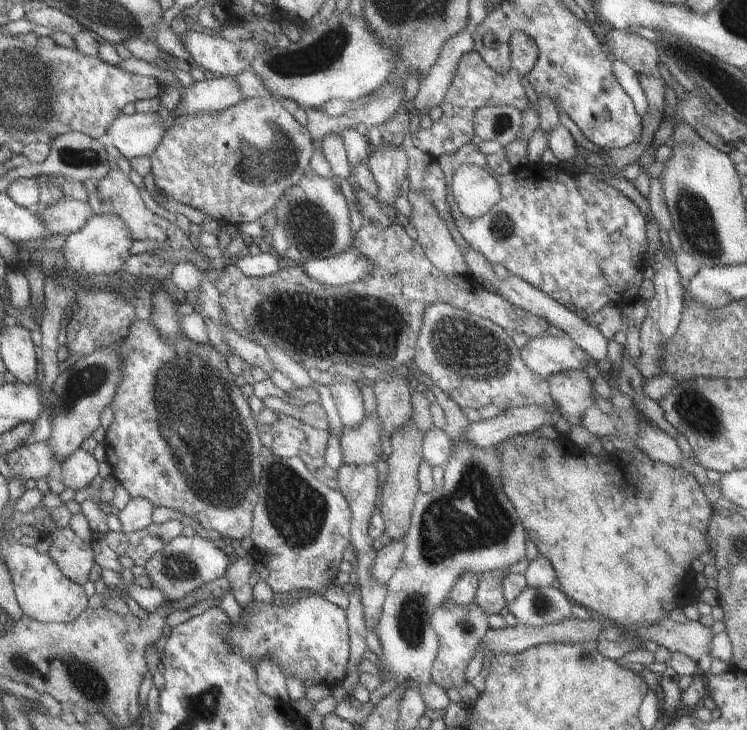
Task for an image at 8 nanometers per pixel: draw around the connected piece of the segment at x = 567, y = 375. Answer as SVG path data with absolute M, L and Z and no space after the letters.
M570 369L546 378L557 414L569 425L579 425L583 412L593 404L594 395L588 377L581 369Z

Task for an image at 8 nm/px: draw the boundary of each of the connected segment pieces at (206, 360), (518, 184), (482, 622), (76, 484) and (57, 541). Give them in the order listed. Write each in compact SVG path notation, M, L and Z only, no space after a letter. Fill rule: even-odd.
M137 313L129 322L126 334L121 341L114 344L116 347L116 358L120 365L118 372L120 379L116 385L113 397L109 402L112 411L112 422L107 426L104 437L105 462L111 469L110 476L115 478L117 485L127 491L130 498L140 497L151 502L154 507L166 507L176 510L188 518L198 529L205 534L215 537L226 538L229 542L238 543L243 537L249 535L252 511L256 504L256 485L260 476L260 440L258 422L256 416L249 409L245 396L239 387L234 384L234 377L227 369L225 357L223 357L213 346L209 344L195 344L189 338L178 337L171 342L166 341L159 332L150 324L145 315Z
M541 162L528 164L525 167L519 167L512 169L505 176L497 176L497 185L499 192L499 199L485 214L475 219L469 219L462 216L458 209L451 204L450 214L453 221L457 226L457 231L463 237L463 240L468 246L471 246L473 250L477 250L486 262L493 264L501 264L505 270L515 277L521 278L529 285L535 286L538 290L541 290L546 296L553 298L557 303L569 308L569 310L579 310L583 314L594 314L597 310L600 310L605 304L609 303L609 292L607 288L615 288L615 286L629 286L629 288L640 288L640 283L643 280L642 272L645 264L644 253L646 252L645 246L645 218L640 213L637 206L625 198L619 191L615 190L609 184L598 181L595 176L585 172L568 173L561 165L553 167L544 167Z
M446 600L430 615L430 626L438 639L437 655L432 663L430 682L446 691L449 688L459 689L467 682L465 668L475 654L475 651L489 629L488 615L472 602L466 607L454 606Z
M78 447L60 464L61 483L73 493L87 487L98 476L97 463L92 454Z
M68 526L48 535L51 538L49 557L59 571L75 585L84 585L93 566L93 552L89 543L83 543Z

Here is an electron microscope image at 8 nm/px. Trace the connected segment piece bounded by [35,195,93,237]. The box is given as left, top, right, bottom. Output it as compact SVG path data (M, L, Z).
M70 197L59 198L51 207L41 213L35 211L51 235L69 236L76 232L92 216L87 201Z

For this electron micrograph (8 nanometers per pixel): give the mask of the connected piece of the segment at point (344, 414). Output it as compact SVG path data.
M346 379L344 383L328 386L331 400L344 428L357 427L366 416L364 414L360 383Z

